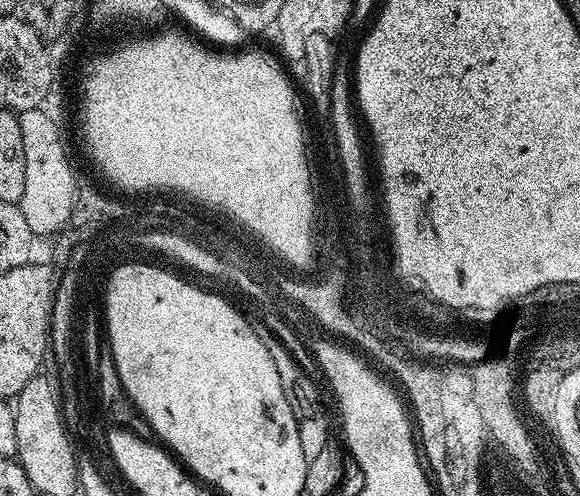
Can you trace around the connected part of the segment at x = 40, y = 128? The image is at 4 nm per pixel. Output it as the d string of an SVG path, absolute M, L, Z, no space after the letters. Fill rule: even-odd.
M37 107L27 111L19 111L17 117L20 121L20 133L26 135L26 153L29 163L29 174L26 175L25 218L29 220L35 231L51 231L66 217L65 210L69 208L66 194L71 189L69 171L75 167L75 164L72 159L66 156L68 153L67 146L58 143L57 132L54 131L53 124L50 123L49 119L46 119L45 115L39 115Z

